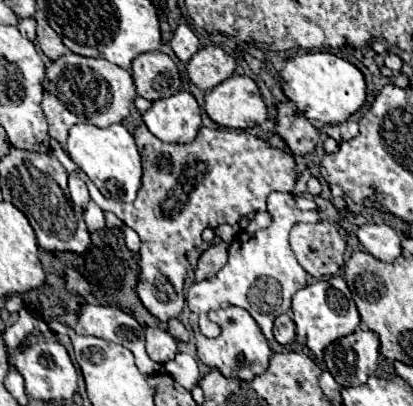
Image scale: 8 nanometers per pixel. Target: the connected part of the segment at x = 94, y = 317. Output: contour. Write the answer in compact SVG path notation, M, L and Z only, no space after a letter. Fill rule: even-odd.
M86 304L80 312L75 331L82 336L96 336L126 346L128 350L132 350L138 370L146 376L164 372L164 366L150 360L144 348L144 326L120 308Z

